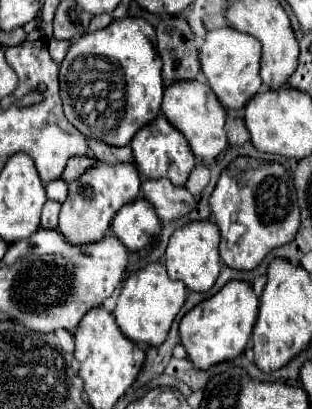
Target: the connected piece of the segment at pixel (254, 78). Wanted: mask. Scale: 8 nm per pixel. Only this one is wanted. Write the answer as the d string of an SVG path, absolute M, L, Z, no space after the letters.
M233 27L213 29L205 35L205 43L199 51L201 71L207 77L213 93L227 109L241 109L247 105L251 97L255 97L261 89L259 75L259 59L261 59L261 43L245 33L239 33Z

